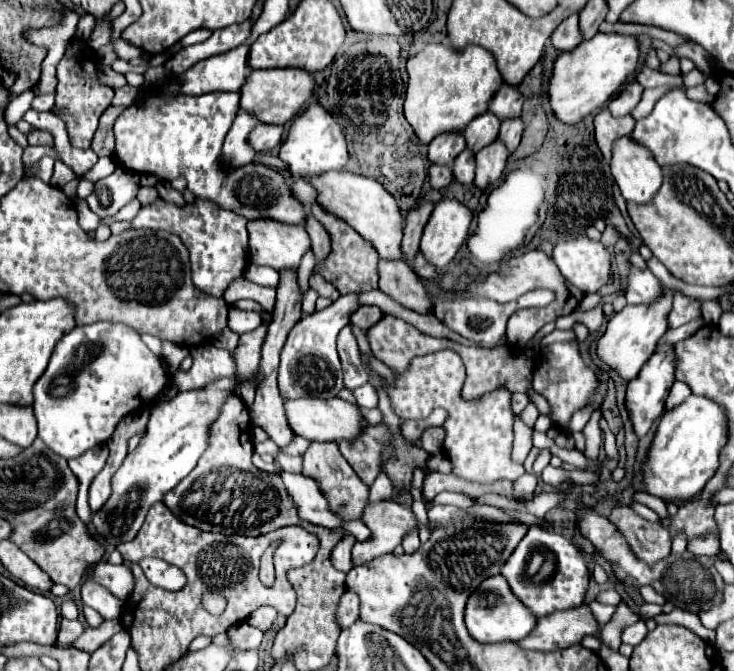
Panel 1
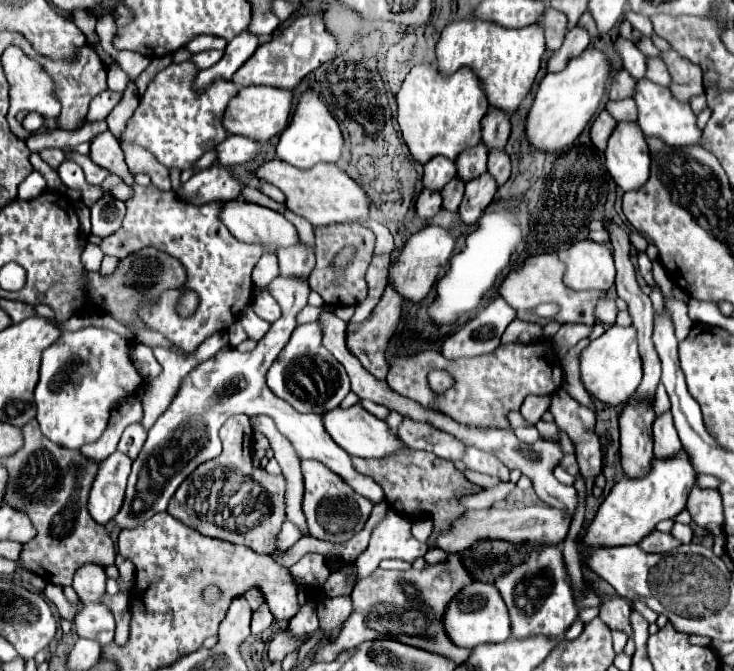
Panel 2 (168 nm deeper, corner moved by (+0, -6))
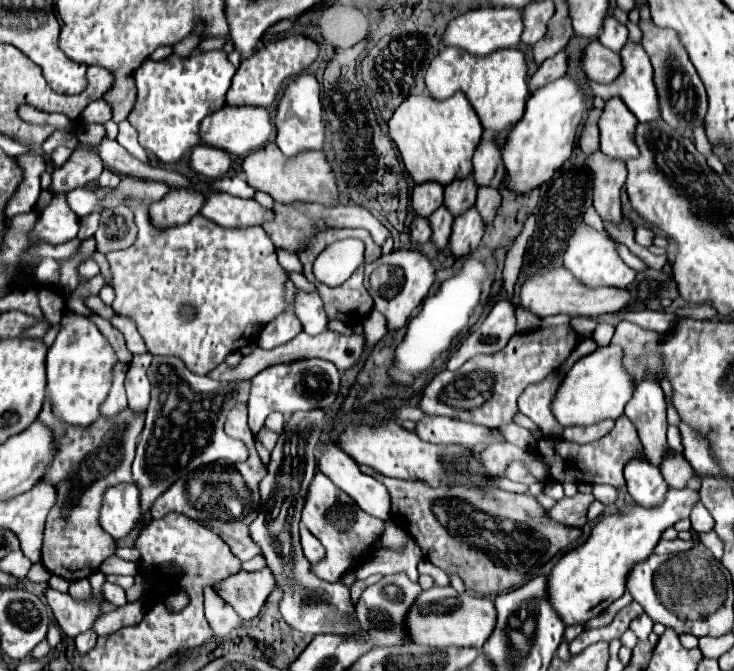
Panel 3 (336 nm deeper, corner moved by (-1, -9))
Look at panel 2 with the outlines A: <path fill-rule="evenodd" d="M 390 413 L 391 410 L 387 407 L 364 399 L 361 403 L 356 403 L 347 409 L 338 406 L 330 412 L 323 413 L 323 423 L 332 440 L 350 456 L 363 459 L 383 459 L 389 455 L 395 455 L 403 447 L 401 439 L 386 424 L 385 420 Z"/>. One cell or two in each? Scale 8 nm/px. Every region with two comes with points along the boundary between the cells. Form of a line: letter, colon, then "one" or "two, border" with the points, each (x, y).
A: two, border (361, 403), (373, 414), (384, 420)

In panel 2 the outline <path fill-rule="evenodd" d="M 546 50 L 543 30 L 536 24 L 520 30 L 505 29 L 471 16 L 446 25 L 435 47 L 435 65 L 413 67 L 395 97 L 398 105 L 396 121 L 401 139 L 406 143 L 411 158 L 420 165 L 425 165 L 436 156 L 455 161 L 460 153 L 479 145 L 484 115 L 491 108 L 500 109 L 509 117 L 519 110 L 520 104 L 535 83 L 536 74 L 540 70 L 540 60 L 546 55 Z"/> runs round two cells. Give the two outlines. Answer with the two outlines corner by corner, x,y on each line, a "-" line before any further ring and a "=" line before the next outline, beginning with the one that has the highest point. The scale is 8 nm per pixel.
471,16
450,22
441,31
435,47
435,65
443,76
453,75
458,69
469,67
478,77
489,108
500,109
510,117
519,110
523,99
530,93
546,50
541,26
533,24
520,30
505,29
=
434,64
415,66
404,78
395,98
401,139
406,143
411,158
420,165
436,156
455,161
460,153
481,142
482,118
490,108
478,77
469,67
443,76

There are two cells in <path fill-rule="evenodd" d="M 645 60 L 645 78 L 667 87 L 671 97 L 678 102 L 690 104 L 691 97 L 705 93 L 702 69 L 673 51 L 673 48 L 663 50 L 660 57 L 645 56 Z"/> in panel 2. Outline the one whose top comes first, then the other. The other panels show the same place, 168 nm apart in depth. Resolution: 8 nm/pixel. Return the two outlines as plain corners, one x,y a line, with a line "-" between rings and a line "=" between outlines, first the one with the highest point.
673,48
663,50
660,58
667,67
671,81
667,86
671,97
682,104
690,104
690,98
705,93
703,87
703,71
698,65
682,57
=
645,56
646,60
646,75
645,78
649,79
657,85
667,87
671,81
670,74
667,73
667,67
660,57

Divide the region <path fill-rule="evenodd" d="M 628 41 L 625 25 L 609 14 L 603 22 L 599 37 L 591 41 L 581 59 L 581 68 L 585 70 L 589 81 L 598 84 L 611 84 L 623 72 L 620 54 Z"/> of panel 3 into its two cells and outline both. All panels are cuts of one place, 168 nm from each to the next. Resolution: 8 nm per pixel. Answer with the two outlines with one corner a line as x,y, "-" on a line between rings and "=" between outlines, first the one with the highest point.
609,14
606,21
603,22
601,33
597,39
602,46
620,55
623,47
627,45
628,30
612,14
=
598,39
591,41
581,59
581,68
585,70
589,81
598,84
611,84
623,72
620,55
602,46

